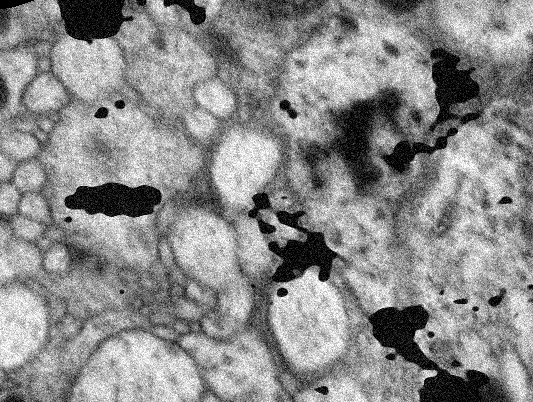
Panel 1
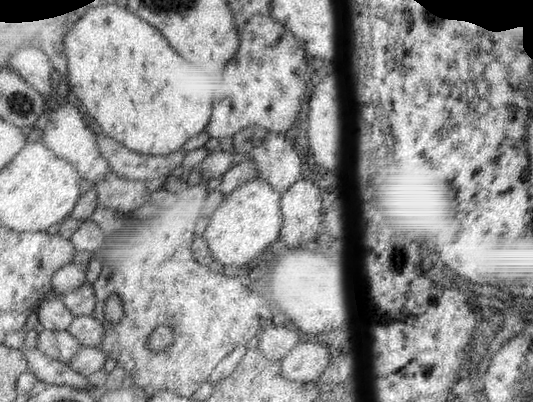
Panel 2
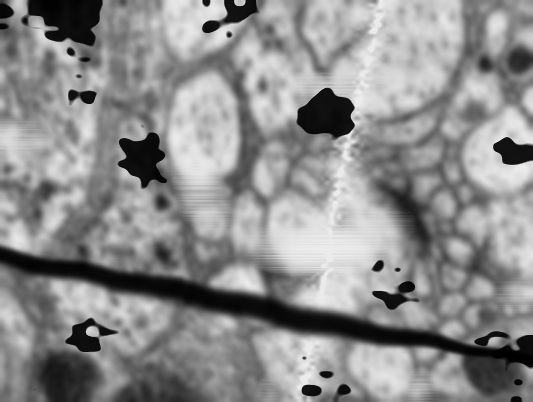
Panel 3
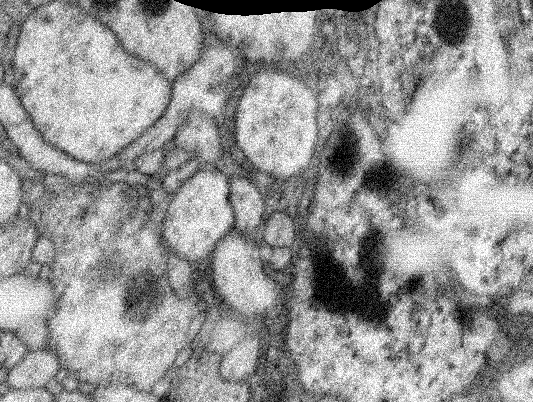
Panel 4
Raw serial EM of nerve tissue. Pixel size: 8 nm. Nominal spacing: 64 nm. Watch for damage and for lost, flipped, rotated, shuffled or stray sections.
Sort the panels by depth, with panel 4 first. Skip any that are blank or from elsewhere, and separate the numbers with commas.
4, 1, 2, 3

